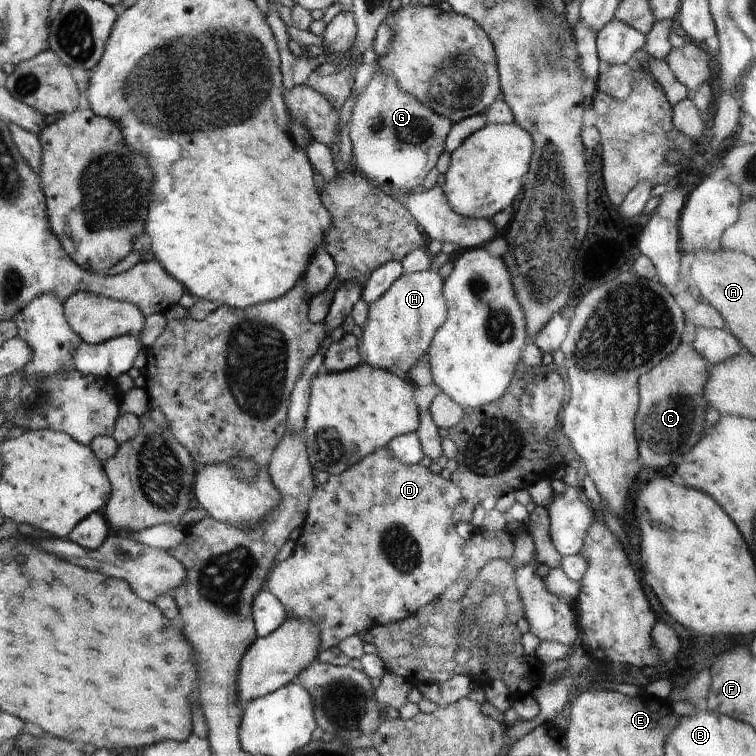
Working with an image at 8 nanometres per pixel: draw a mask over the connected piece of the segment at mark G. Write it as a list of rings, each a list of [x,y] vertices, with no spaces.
[[[384,70],[374,72],[372,80],[356,97],[348,123],[352,142],[352,160],[358,173],[389,193],[419,190],[426,176],[434,170],[438,158],[445,152],[445,141],[453,123],[421,104],[412,94],[406,94],[396,78]]]

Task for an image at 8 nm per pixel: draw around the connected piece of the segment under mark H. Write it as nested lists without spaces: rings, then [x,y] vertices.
[[[427,269],[403,273],[382,294],[369,305],[364,332],[358,339],[358,352],[362,363],[386,372],[400,368],[410,372],[418,358],[427,352],[438,328],[446,321],[448,308],[442,296],[443,279],[438,271]]]

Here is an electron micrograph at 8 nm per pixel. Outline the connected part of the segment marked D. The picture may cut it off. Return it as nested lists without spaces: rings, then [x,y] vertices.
[[[386,447],[380,448],[372,454],[368,454],[360,463],[354,464],[338,476],[330,476],[324,484],[316,485],[316,490],[310,498],[309,508],[305,522],[301,525],[301,532],[296,540],[295,552],[283,562],[276,564],[267,579],[266,589],[284,606],[285,614],[289,618],[300,618],[308,622],[318,622],[320,629],[319,651],[326,651],[353,635],[361,635],[374,628],[374,626],[385,626],[386,624],[401,622],[413,616],[420,608],[430,607],[432,602],[439,599],[442,594],[460,576],[464,568],[465,559],[462,555],[465,540],[458,535],[455,524],[452,522],[454,508],[460,503],[461,492],[454,482],[445,480],[438,474],[430,472],[429,468],[424,468],[420,464],[406,466],[400,460],[392,458],[392,454]]]

